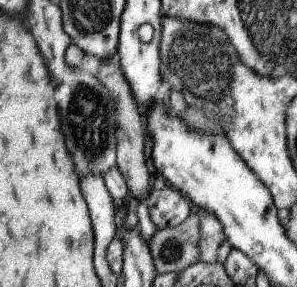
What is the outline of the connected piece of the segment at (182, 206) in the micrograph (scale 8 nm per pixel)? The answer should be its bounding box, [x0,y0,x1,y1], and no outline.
[144,185,190,229]

